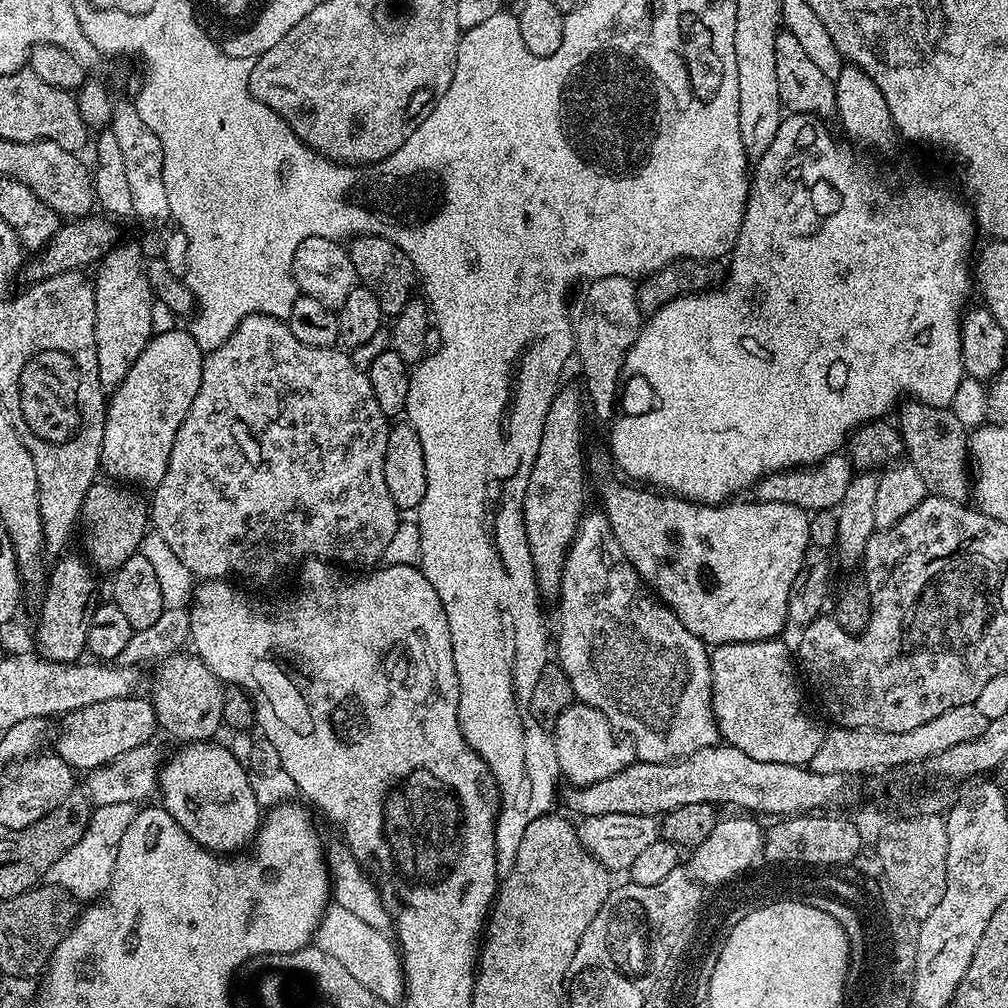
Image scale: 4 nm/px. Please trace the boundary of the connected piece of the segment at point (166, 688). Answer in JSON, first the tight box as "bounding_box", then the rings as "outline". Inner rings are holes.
{"bounding_box":[150,650,225,742],"outline":[[[188,650],[173,652],[159,661],[160,669],[156,672],[156,681],[152,684],[150,699],[156,711],[156,722],[173,736],[176,742],[208,742],[224,724],[225,685],[206,666],[206,662]]]}

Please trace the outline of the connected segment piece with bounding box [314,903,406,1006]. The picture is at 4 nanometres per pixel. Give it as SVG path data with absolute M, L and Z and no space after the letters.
M333 903L320 919L314 944L315 947L326 950L326 954L331 954L359 984L374 994L374 998L382 998L382 1002L390 1006L399 1005L403 1001L406 995L404 962L389 933L374 930L374 926L362 922L362 918L355 916L352 911Z

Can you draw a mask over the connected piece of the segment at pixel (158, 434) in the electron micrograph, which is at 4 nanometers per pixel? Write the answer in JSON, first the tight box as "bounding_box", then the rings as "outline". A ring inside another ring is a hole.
{"bounding_box":[100,328,205,490],"outline":[[[172,328],[169,332],[157,331],[149,340],[146,350],[138,354],[138,362],[130,366],[130,374],[126,374],[126,378],[111,393],[104,413],[100,467],[112,475],[109,477],[113,481],[127,482],[132,486],[145,484],[148,490],[155,489],[162,482],[170,462],[170,450],[174,450],[174,438],[198,394],[204,357],[205,353],[200,351],[191,331],[184,329],[183,332],[180,328]]]}

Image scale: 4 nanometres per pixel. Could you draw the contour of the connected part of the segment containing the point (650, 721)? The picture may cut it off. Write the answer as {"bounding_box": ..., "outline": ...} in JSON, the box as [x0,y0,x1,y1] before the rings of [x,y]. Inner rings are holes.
{"bounding_box":[554,510,721,764],"outline":[[[603,510],[585,511],[580,518],[580,525],[572,539],[568,557],[564,559],[564,573],[558,593],[559,600],[560,605],[557,606],[556,612],[560,617],[556,620],[556,628],[554,624],[554,656],[560,669],[566,674],[566,678],[570,678],[572,695],[579,703],[594,706],[594,710],[604,715],[617,733],[627,737],[636,751],[637,761],[645,760],[665,764],[675,762],[675,760],[685,760],[690,754],[698,754],[698,750],[706,750],[710,746],[721,743],[720,725],[716,723],[716,715],[712,709],[712,657],[709,645],[699,640],[694,634],[690,634],[690,630],[686,630],[686,626],[678,622],[674,613],[657,599],[648,585],[641,580],[640,575],[636,573],[636,568],[626,558],[622,546],[618,546],[616,535],[608,521],[608,515]]]}

